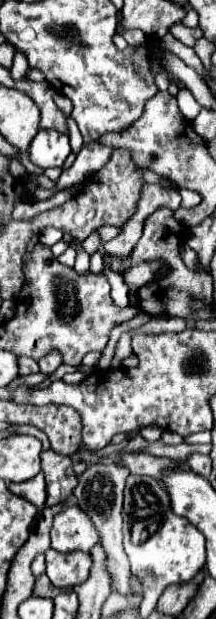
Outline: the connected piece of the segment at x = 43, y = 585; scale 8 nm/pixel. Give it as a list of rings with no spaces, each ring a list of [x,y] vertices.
[[[46,574],[36,578],[36,586],[34,586],[34,596],[42,596],[42,598],[56,598],[56,594],[62,592],[56,586],[52,586],[52,582],[48,580]]]

